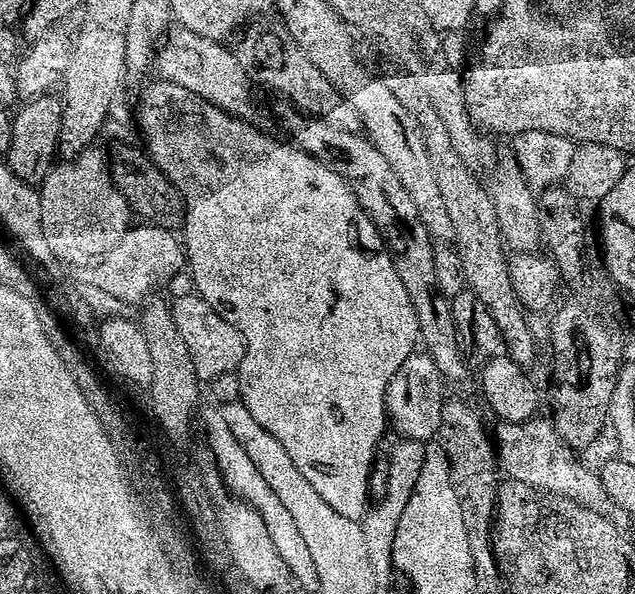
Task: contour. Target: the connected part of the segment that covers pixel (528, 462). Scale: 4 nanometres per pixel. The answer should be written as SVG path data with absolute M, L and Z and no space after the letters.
M554 422L539 423L499 423L497 435L498 466L510 482L529 485L548 495L559 495L562 499L572 499L590 511L599 511L608 506L605 485L598 474L595 475L582 463L580 456L567 446L559 435Z

